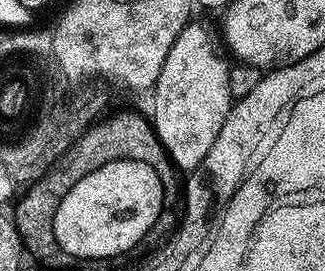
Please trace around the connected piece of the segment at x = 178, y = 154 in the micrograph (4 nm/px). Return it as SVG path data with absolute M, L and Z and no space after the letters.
M188 22L177 34L177 42L173 42L173 50L169 50L153 89L155 132L176 169L187 174L194 172L205 154L213 150L213 142L217 142L233 103L229 90L232 65L219 53L214 34L205 25L195 23Z

